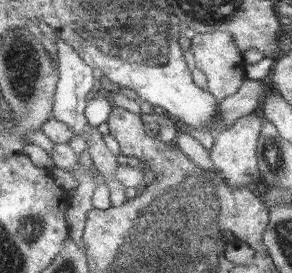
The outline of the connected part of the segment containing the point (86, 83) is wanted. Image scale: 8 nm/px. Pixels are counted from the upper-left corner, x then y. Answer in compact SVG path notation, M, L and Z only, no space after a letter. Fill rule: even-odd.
M57 38L59 64L60 64L60 79L58 83L57 93L55 96L55 105L53 117L57 118L63 123L67 123L75 135L83 136L87 131L88 119L86 116L86 109L91 100L90 93L95 87L95 71L94 67L87 64L77 50L73 46L67 44L63 39Z

